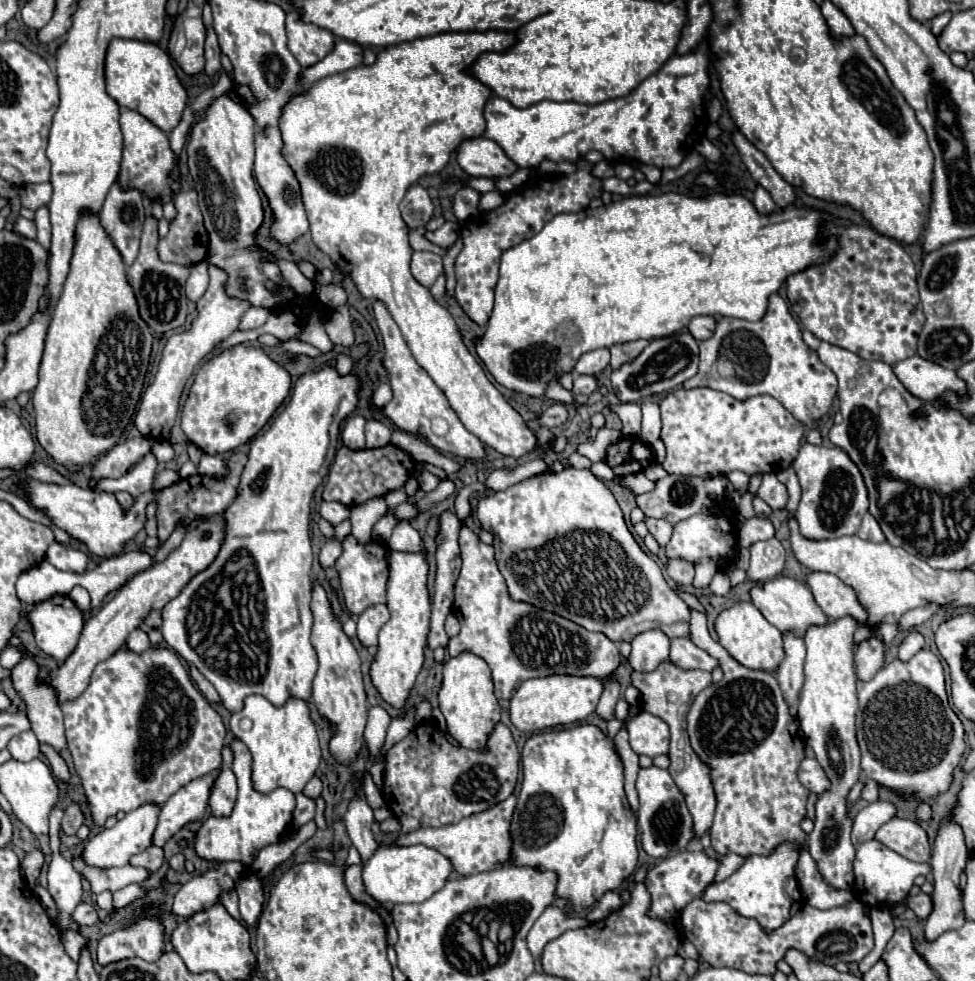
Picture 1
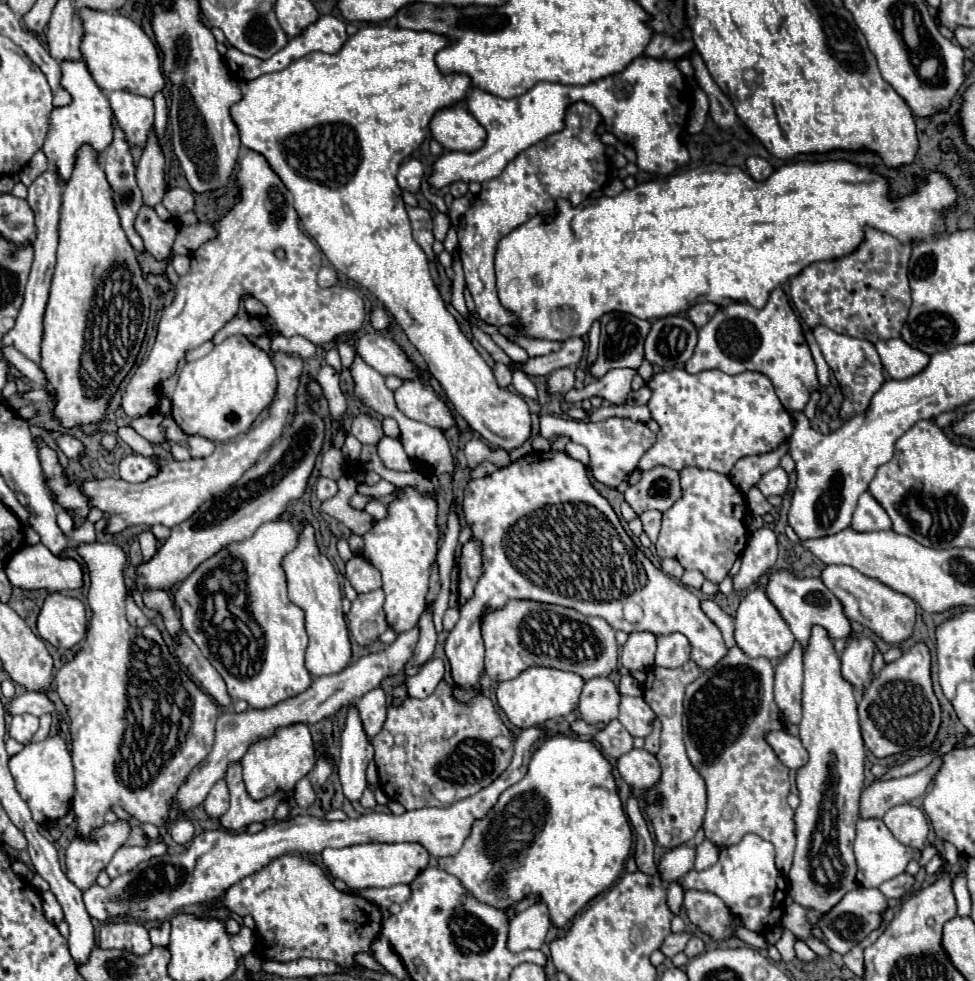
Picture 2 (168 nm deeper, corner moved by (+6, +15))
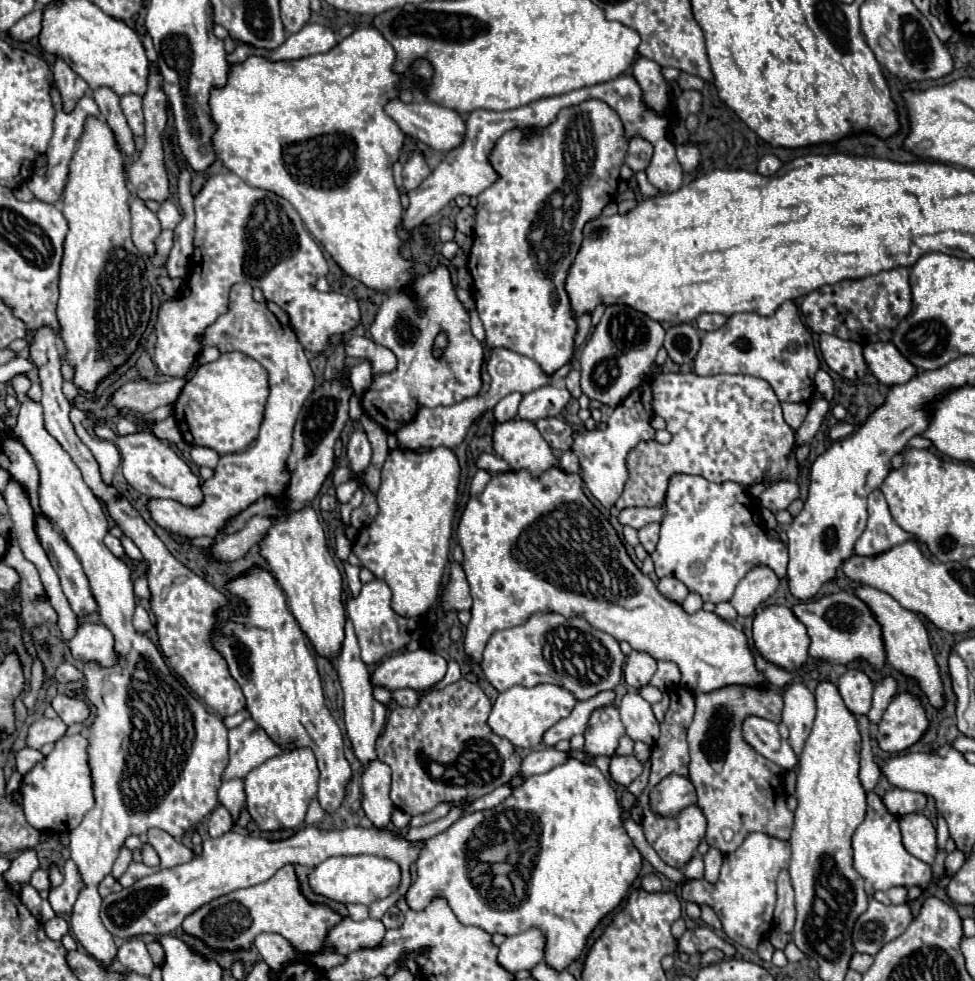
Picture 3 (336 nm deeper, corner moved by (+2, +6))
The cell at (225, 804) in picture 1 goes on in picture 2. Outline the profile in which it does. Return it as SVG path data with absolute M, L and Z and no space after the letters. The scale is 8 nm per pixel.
M224 780L216 782L204 800L204 810L210 818L220 818L228 810L228 786Z

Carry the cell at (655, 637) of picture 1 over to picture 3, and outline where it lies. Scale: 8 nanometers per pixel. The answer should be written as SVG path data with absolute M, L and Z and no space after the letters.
M632 651L624 665L624 679L630 687L640 689L650 683L656 673L656 659L644 651Z

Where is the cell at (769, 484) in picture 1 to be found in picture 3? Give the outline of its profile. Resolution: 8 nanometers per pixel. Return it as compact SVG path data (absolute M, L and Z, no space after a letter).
M782 479L770 483L758 497L758 503L770 511L780 511L786 509L794 499L798 499L798 485L790 479Z

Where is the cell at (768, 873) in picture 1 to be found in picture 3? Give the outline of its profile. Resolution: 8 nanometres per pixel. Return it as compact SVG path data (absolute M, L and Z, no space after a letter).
M750 833L746 841L730 855L724 857L718 883L706 883L704 879L690 879L682 883L681 897L698 905L710 905L722 921L722 929L728 939L756 949L768 935L774 921L776 905L776 877L790 861L790 843L768 837L764 833Z

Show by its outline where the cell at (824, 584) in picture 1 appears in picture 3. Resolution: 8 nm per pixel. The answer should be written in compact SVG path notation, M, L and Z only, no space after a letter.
M860 585L854 589L854 595L864 601L872 613L872 617L878 621L880 629L882 629L882 643L884 643L884 651L886 651L886 659L888 663L902 671L904 675L908 677L914 677L922 691L928 695L930 703L934 707L942 707L944 705L944 697L942 697L942 681L940 681L940 675L938 675L938 665L934 661L934 655L932 655L932 649L930 649L930 643L928 643L928 633L926 633L926 627L922 625L922 621L918 619L916 613L904 609L894 597L890 597L888 593L884 591L878 591L874 587L868 587L868 585Z

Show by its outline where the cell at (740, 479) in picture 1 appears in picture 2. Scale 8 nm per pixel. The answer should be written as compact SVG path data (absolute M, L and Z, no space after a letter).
M788 442L780 444L776 450L766 452L766 454L758 454L758 456L746 456L742 460L736 462L736 466L730 472L730 480L742 490L748 492L752 486L758 484L758 480L774 470L780 464L780 458L788 452Z

